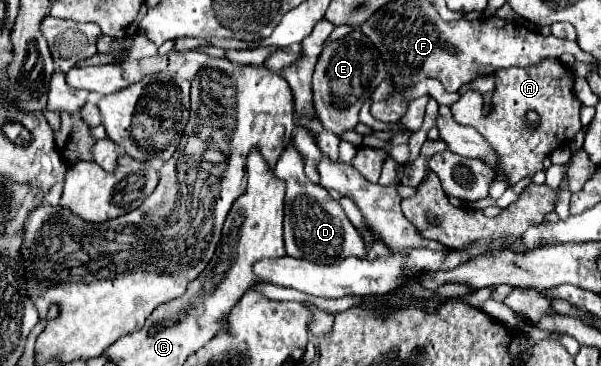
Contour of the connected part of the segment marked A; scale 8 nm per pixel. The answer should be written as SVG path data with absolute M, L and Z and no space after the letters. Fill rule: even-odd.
M558 58L542 60L542 64L536 64L532 68L504 68L502 72L494 72L496 78L496 88L494 88L494 98L492 98L492 112L488 116L482 116L482 94L464 94L460 96L458 102L452 104L452 114L454 120L459 124L476 128L490 144L494 144L494 150L500 156L500 168L510 180L510 184L516 184L522 178L532 178L538 170L544 170L544 158L550 156L556 148L570 143L576 132L582 128L580 124L580 106L582 102L574 94L574 72L560 64ZM526 110L536 110L542 118L540 126L536 130L528 130L524 124L524 114Z

